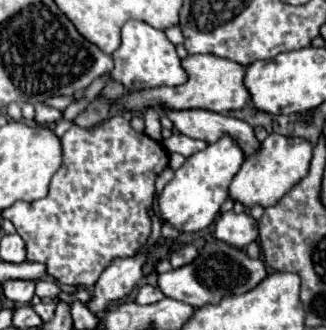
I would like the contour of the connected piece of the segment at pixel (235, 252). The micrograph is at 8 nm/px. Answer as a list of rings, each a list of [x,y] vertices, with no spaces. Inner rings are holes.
[[[210,239],[198,251],[198,259],[168,273],[158,275],[158,287],[166,297],[180,299],[184,303],[192,303],[194,307],[204,307],[212,303],[220,303],[224,297],[242,295],[254,289],[258,283],[266,279],[266,265],[262,259],[250,259],[244,249],[236,249],[224,241]]]

